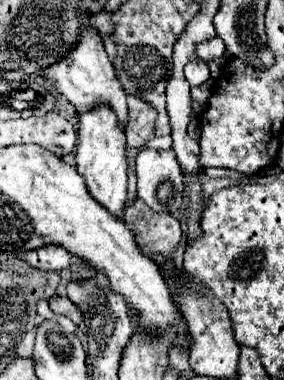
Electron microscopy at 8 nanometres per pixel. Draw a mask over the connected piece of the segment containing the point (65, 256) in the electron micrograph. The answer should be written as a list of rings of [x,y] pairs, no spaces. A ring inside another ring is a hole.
[[[44,245],[44,249],[32,249],[32,253],[26,253],[26,261],[42,271],[60,271],[70,265],[70,253],[60,245]]]

